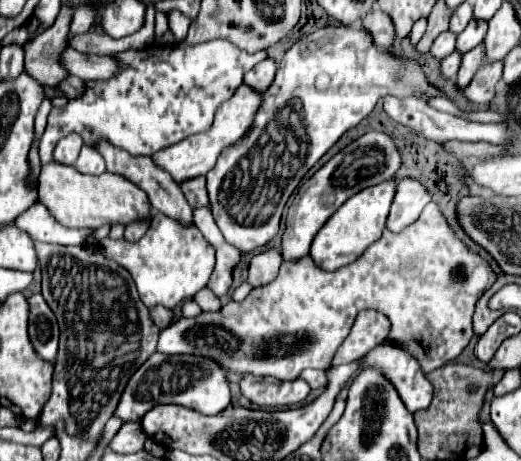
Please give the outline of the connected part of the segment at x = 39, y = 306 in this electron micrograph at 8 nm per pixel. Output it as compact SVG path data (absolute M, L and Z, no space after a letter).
M33 294L27 298L29 302L29 338L33 344L33 350L39 358L47 362L55 362L57 356L57 340L59 340L59 328L55 314L47 306L41 294Z

